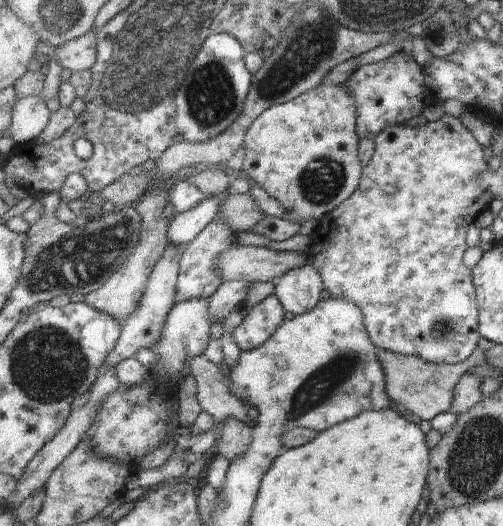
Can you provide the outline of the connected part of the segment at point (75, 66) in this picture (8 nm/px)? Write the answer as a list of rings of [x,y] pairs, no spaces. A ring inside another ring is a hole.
[[[94,28],[89,34],[73,39],[62,47],[45,45],[42,56],[57,57],[65,68],[71,69],[74,73],[91,71],[97,64],[99,56],[98,29]]]

